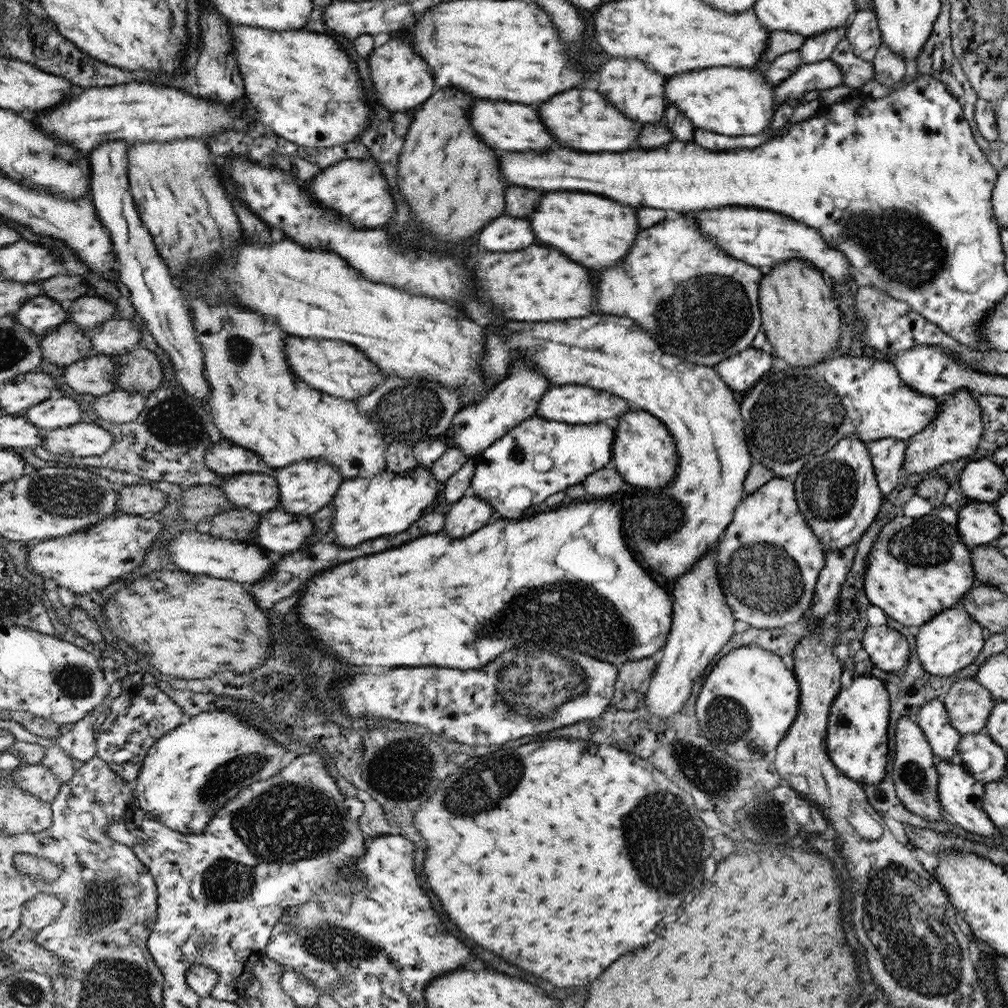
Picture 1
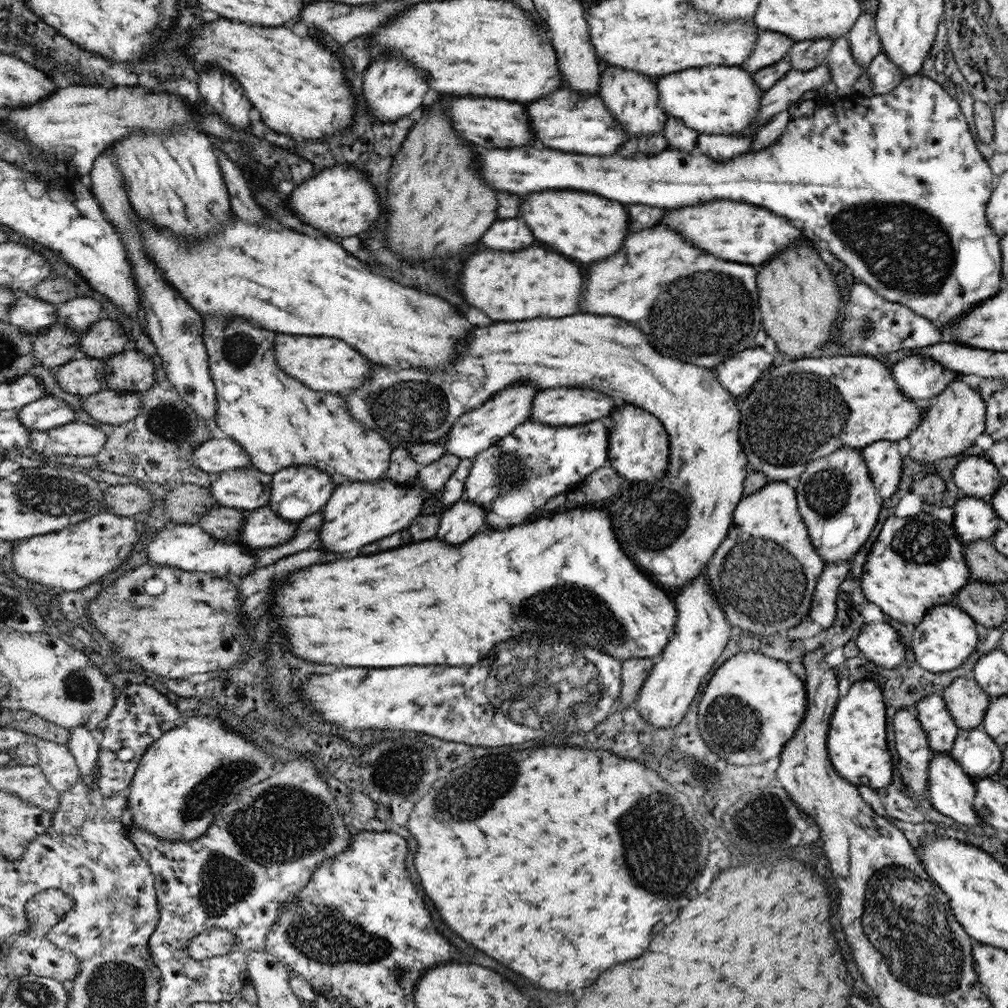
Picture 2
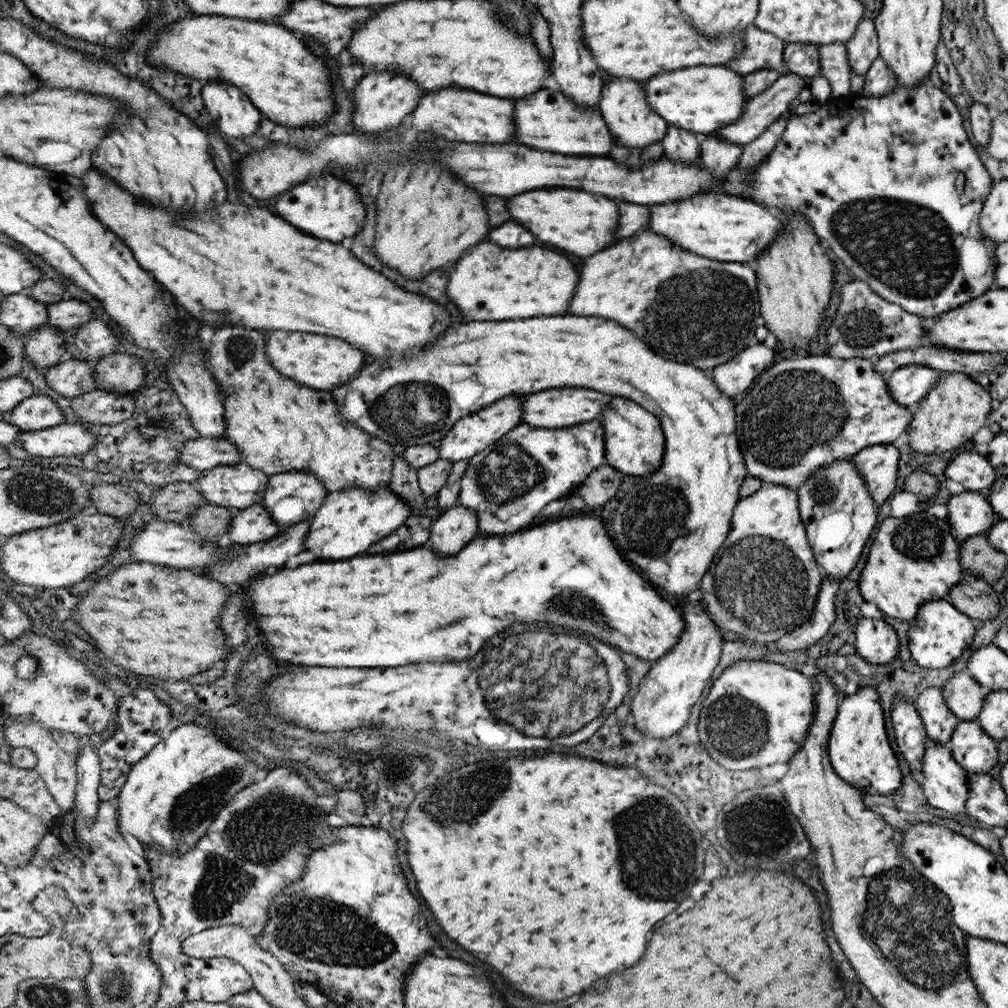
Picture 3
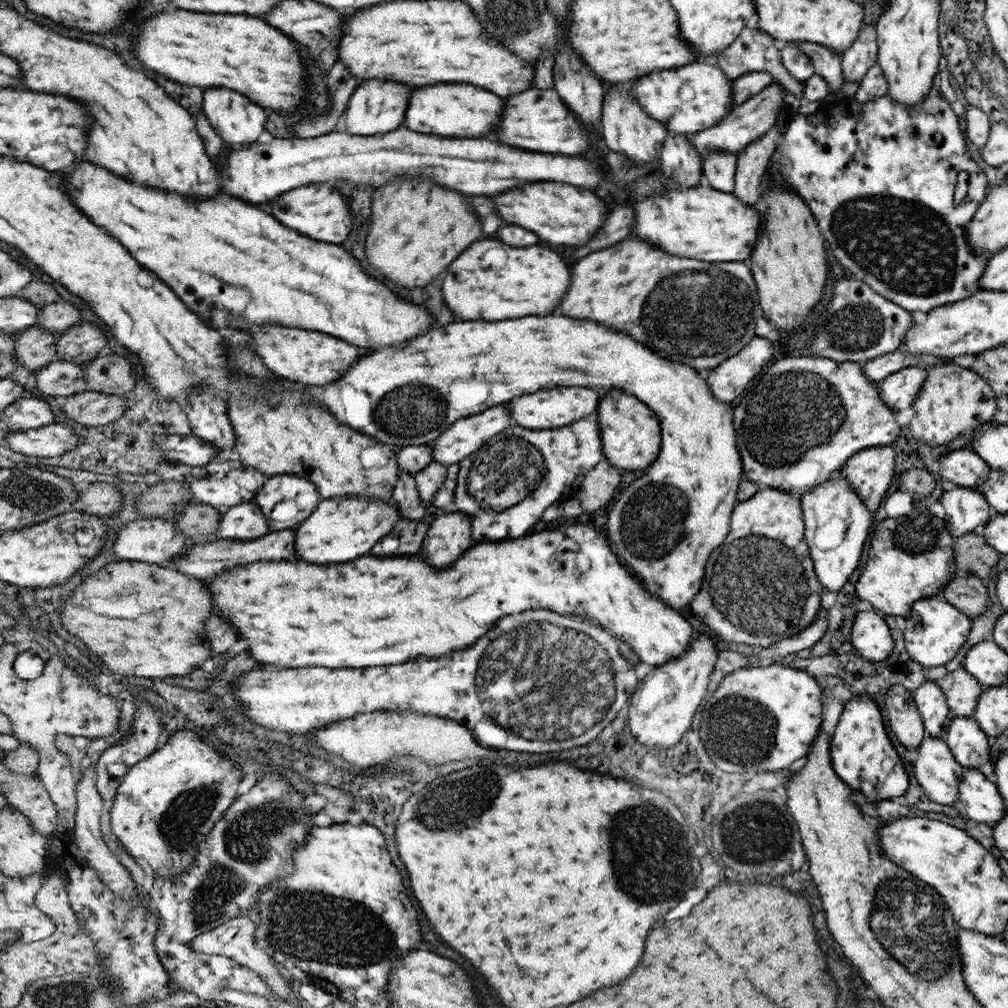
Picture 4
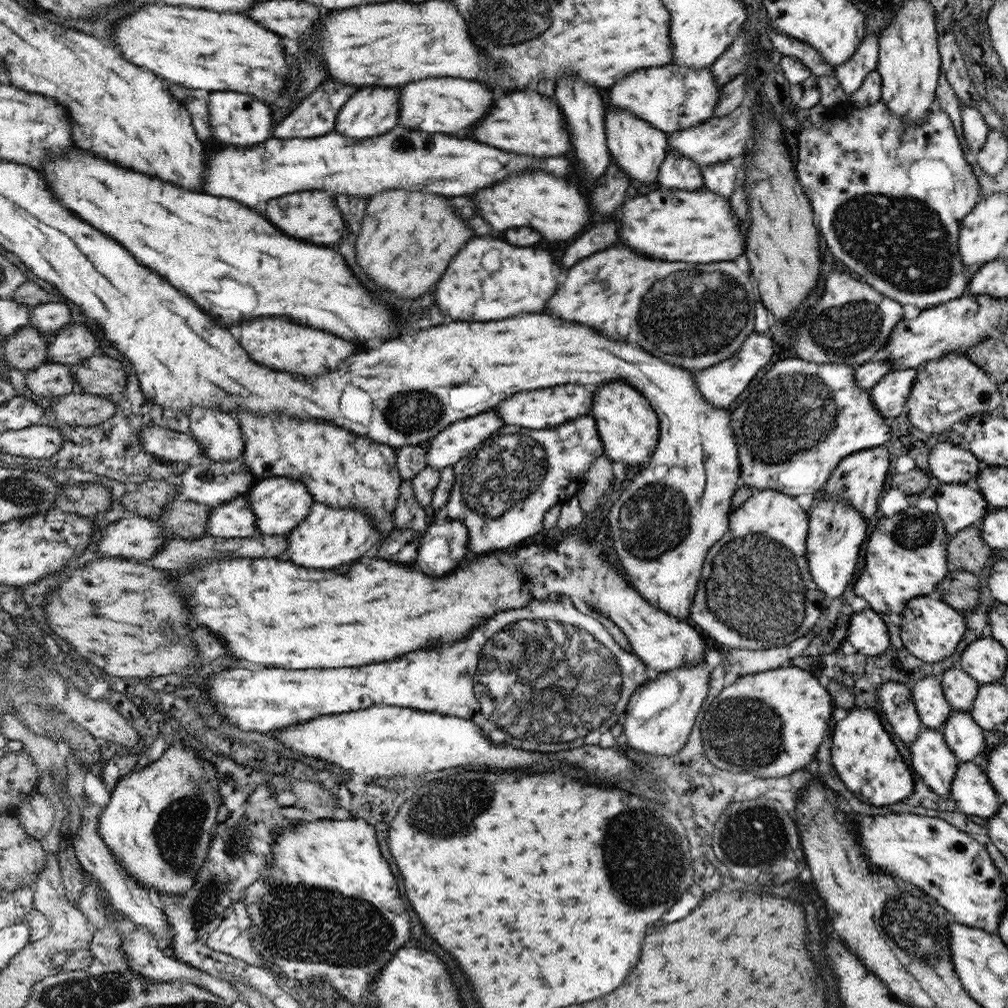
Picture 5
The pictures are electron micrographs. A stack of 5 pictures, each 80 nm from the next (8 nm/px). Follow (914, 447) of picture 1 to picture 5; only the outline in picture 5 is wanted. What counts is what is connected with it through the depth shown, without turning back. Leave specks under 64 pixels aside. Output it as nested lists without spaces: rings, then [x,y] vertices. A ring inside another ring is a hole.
[[[950,353],[938,361],[928,361],[918,369],[916,383],[907,400],[910,422],[926,434],[940,435],[953,430],[956,423],[969,422],[974,415],[995,414],[1001,407],[1001,391],[986,370],[980,369],[966,354]]]

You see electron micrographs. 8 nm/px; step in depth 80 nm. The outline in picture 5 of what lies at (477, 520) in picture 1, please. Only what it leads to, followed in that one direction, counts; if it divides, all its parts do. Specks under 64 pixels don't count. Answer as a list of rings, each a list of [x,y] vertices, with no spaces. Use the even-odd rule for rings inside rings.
[[[461,520],[432,523],[421,538],[414,564],[430,576],[446,576],[468,556],[468,545],[468,529]]]

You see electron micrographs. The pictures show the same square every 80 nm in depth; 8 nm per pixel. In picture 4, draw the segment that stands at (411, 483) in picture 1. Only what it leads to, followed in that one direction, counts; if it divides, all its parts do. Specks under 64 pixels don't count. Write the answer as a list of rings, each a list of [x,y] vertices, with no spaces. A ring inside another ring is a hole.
[[[348,496],[345,499],[322,500],[313,514],[298,524],[294,555],[300,561],[319,565],[354,560],[371,552],[401,519],[401,512],[394,503],[370,497]]]

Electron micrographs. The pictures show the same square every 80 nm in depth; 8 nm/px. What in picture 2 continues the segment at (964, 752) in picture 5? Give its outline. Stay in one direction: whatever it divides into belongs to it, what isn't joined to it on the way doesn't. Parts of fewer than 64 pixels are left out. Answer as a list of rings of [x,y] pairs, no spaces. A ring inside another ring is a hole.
[[[984,727],[960,729],[948,754],[975,779],[996,774],[1002,764],[1002,751]]]

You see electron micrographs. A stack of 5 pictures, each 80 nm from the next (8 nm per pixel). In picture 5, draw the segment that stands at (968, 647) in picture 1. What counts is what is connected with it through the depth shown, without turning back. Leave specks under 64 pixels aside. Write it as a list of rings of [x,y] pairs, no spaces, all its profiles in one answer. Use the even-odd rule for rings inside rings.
[[[917,596],[910,600],[901,618],[900,636],[906,652],[913,654],[916,660],[924,662],[943,662],[952,656],[967,629],[963,612],[945,601],[933,600],[929,596]]]

